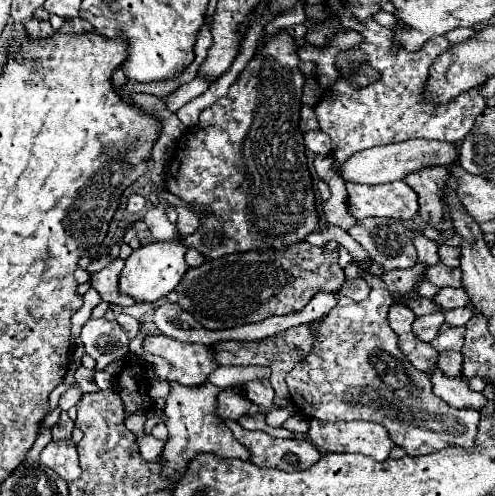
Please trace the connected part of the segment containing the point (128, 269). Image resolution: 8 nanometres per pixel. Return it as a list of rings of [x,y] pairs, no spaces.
[[[177,235],[173,241],[151,241],[141,245],[125,261],[119,279],[119,291],[141,303],[157,303],[177,287],[177,283],[189,269],[189,265],[185,263],[185,251],[187,247],[183,245],[181,235]]]

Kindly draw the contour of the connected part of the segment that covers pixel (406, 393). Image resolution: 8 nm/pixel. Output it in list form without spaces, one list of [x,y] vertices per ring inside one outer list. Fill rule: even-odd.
[[[365,273],[363,277],[371,285],[371,295],[361,303],[348,303],[348,297],[336,293],[338,303],[325,317],[313,321],[313,351],[297,363],[291,373],[285,377],[291,393],[291,403],[299,415],[305,419],[321,419],[321,421],[373,421],[383,425],[389,431],[389,437],[395,445],[403,447],[407,455],[427,455],[441,451],[443,447],[465,447],[471,449],[475,445],[475,431],[479,423],[479,411],[475,409],[455,409],[443,399],[435,397],[431,391],[429,375],[411,367],[407,357],[399,351],[397,335],[387,327],[387,309],[393,303],[387,285],[377,277]]]

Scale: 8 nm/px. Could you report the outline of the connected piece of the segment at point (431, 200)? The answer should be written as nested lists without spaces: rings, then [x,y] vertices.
[[[435,165],[413,171],[403,179],[419,195],[419,215],[429,225],[439,223],[443,217],[443,193],[447,175],[447,167]]]

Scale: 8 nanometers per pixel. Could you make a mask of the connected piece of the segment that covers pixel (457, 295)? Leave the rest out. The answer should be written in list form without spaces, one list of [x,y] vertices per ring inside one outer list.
[[[439,289],[437,295],[433,297],[433,301],[443,309],[443,311],[449,311],[449,309],[457,309],[457,307],[465,307],[469,305],[469,297],[463,289]]]

